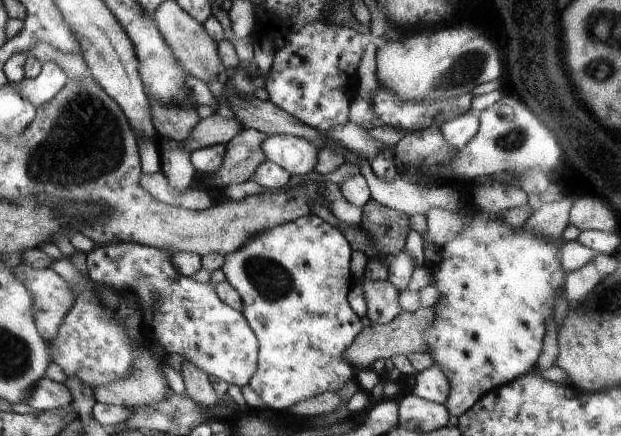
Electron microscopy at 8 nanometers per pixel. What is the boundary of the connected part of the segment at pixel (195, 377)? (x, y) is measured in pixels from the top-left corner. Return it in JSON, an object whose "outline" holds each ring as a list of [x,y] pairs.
{"outline":[[[186,358],[181,369],[186,381],[186,393],[189,394],[189,397],[201,407],[214,409],[218,405],[220,397],[211,383],[209,374],[197,367],[192,360]]]}

